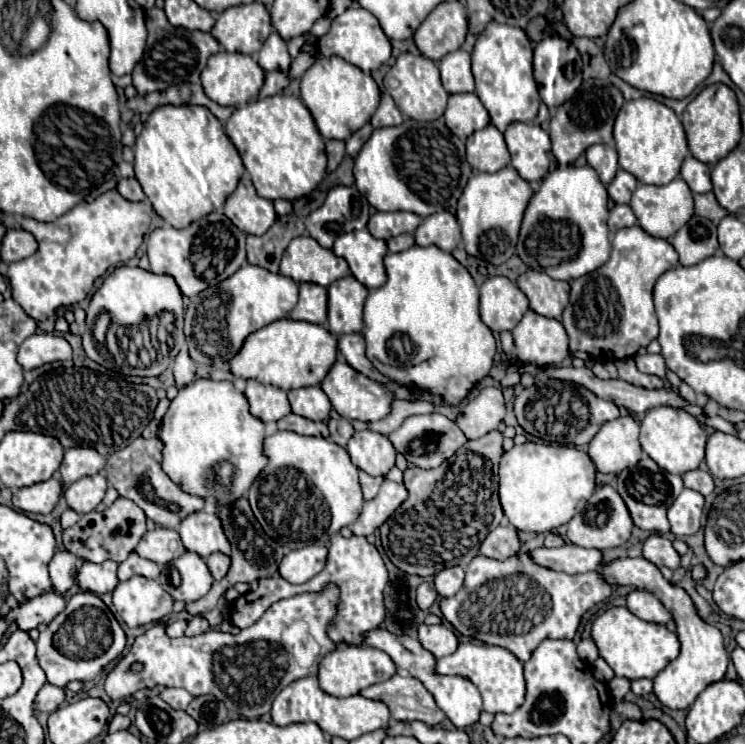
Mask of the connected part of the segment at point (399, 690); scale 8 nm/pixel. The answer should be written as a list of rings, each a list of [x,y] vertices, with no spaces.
[[[393,675],[383,683],[363,689],[361,695],[383,701],[389,707],[391,717],[397,721],[423,721],[425,725],[433,727],[445,718],[433,695],[415,677]]]

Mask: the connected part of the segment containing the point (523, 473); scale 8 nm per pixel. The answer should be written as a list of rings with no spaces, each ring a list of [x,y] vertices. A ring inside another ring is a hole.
[[[527,441],[501,457],[499,497],[511,525],[519,531],[547,533],[583,511],[595,491],[595,465],[585,451],[567,445]]]

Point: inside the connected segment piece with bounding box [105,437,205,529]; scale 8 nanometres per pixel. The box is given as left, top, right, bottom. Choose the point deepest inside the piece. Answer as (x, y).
(135, 471)

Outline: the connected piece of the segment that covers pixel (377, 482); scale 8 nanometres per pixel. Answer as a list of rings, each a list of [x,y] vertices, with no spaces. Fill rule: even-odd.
[[[359,471],[359,481],[361,481],[361,489],[363,489],[363,499],[373,499],[383,483],[383,477],[371,477],[365,471]]]

